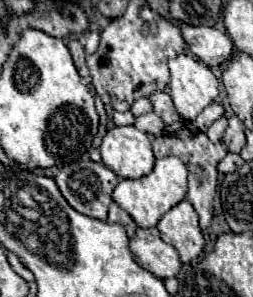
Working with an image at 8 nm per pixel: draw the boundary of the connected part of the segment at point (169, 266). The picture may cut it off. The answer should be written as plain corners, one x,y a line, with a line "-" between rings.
137,228
131,238
131,252
139,266
161,280
177,276
179,272
179,254
171,244
161,240
157,228

